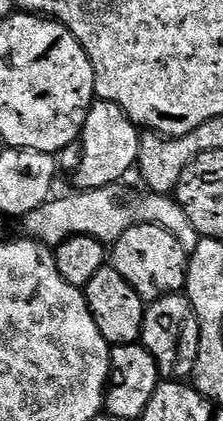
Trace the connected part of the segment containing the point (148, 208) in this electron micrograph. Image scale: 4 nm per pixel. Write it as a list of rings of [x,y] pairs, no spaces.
[[[114,189],[82,190],[77,194],[67,194],[64,198],[52,197],[35,209],[28,209],[22,219],[23,226],[28,230],[32,239],[38,240],[48,248],[58,248],[68,238],[91,237],[104,244],[114,242],[125,233],[130,226],[160,226],[165,228],[185,248],[190,256],[199,243],[199,233],[189,224],[189,216],[180,208],[174,197],[166,194],[144,193],[144,198],[139,198],[135,206],[131,202],[119,202],[114,194]]]

